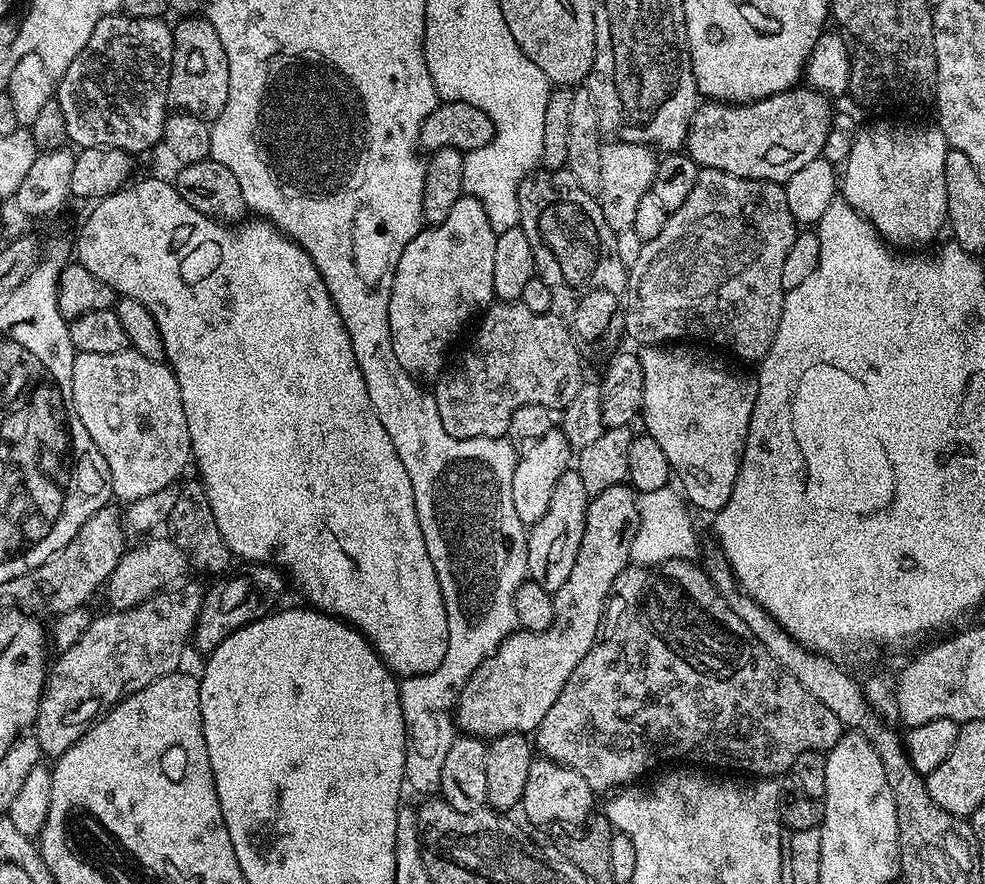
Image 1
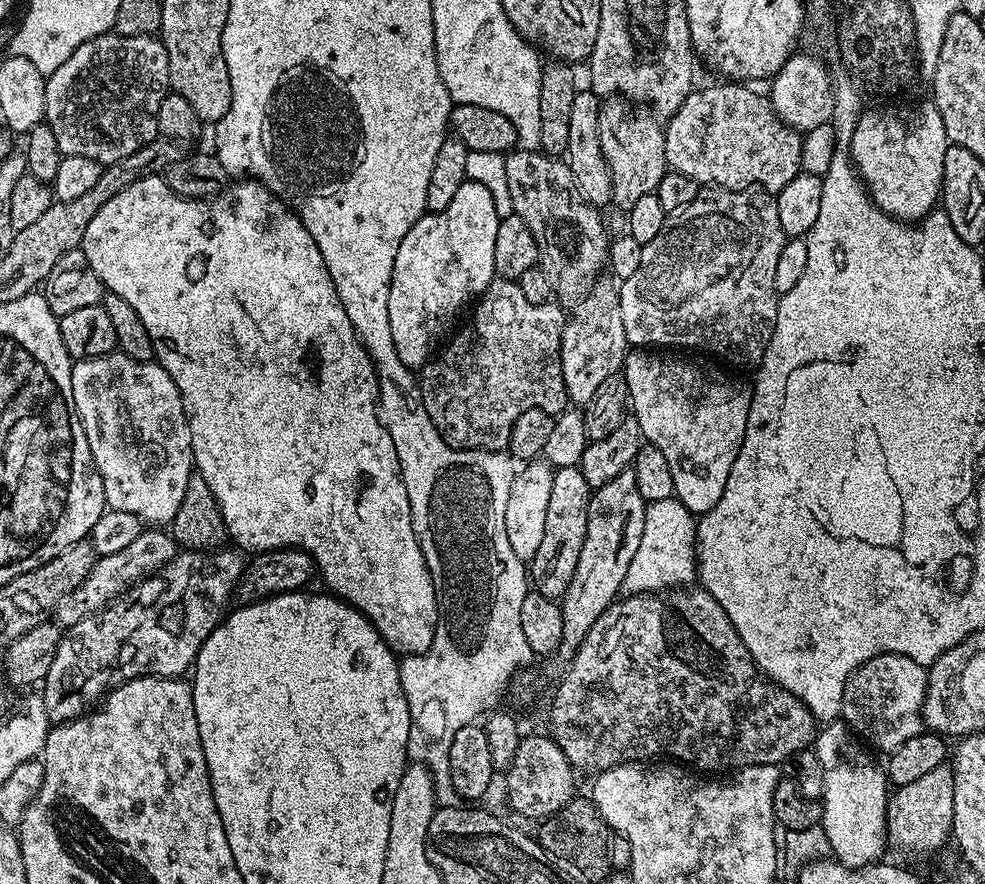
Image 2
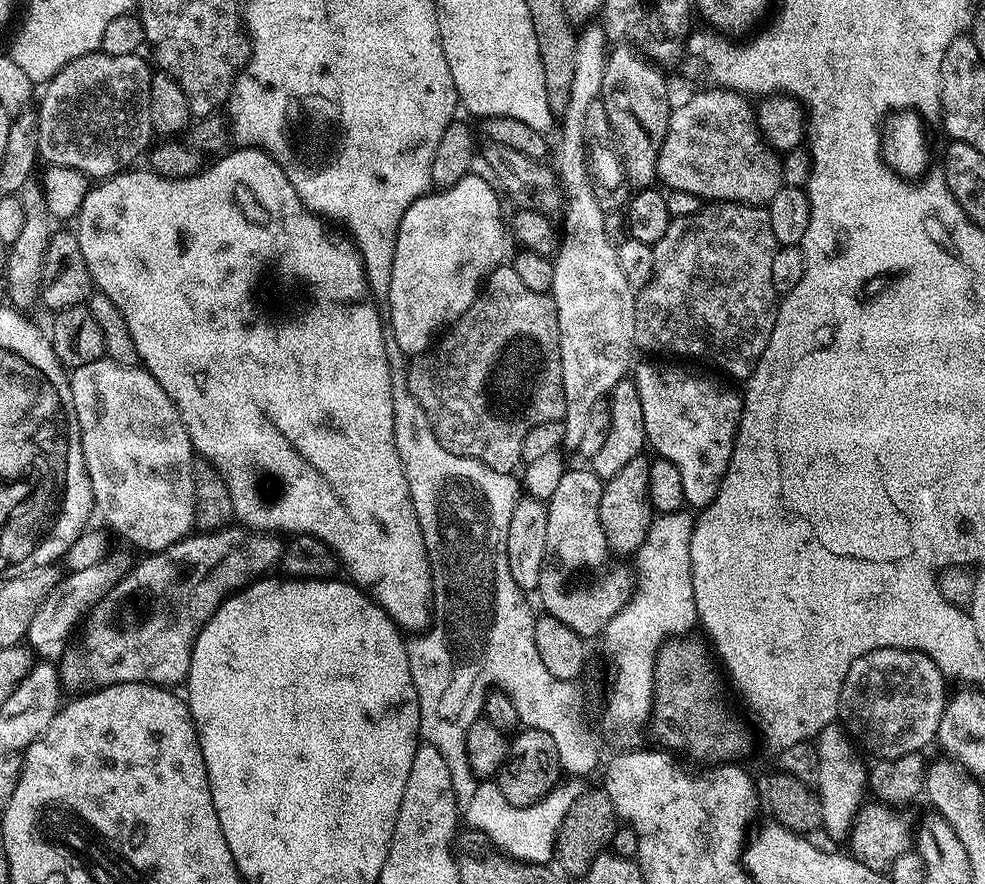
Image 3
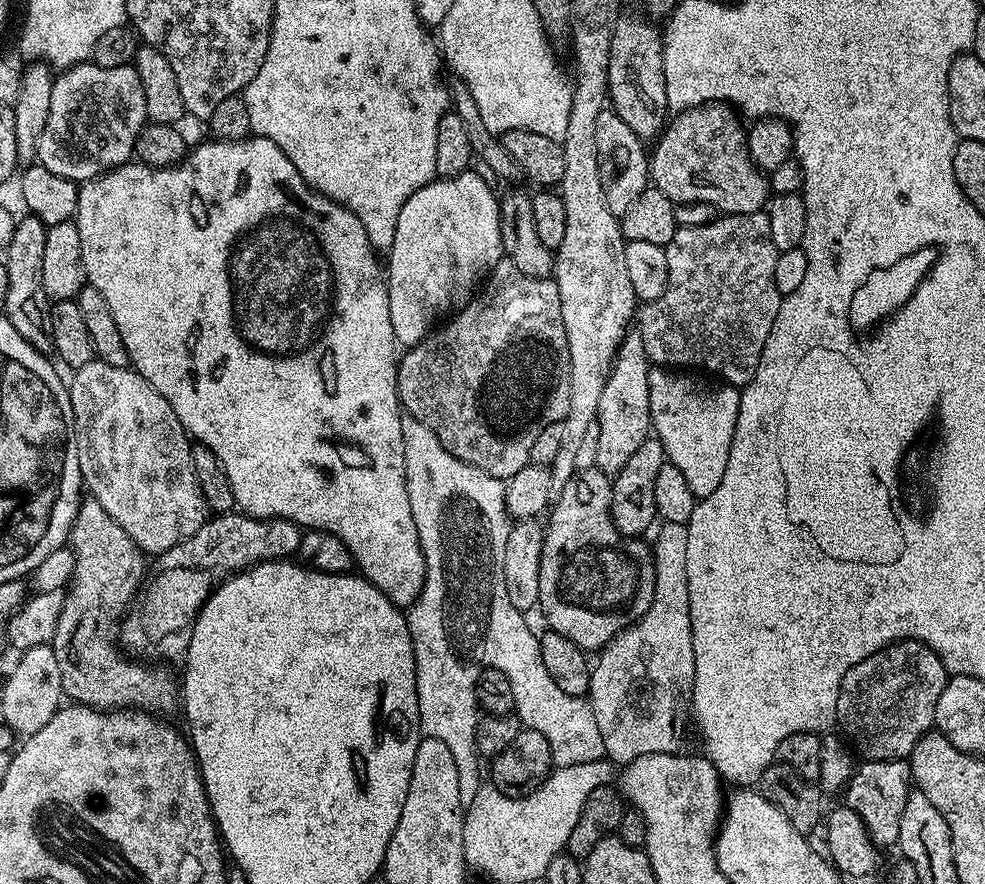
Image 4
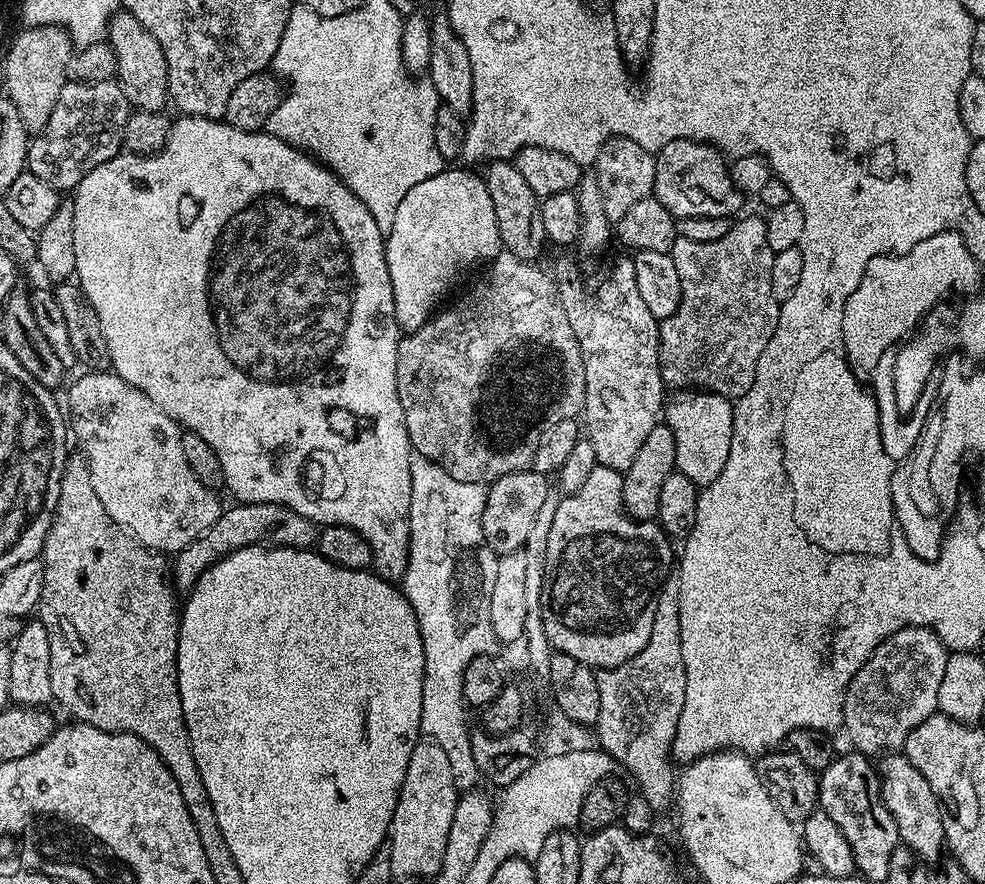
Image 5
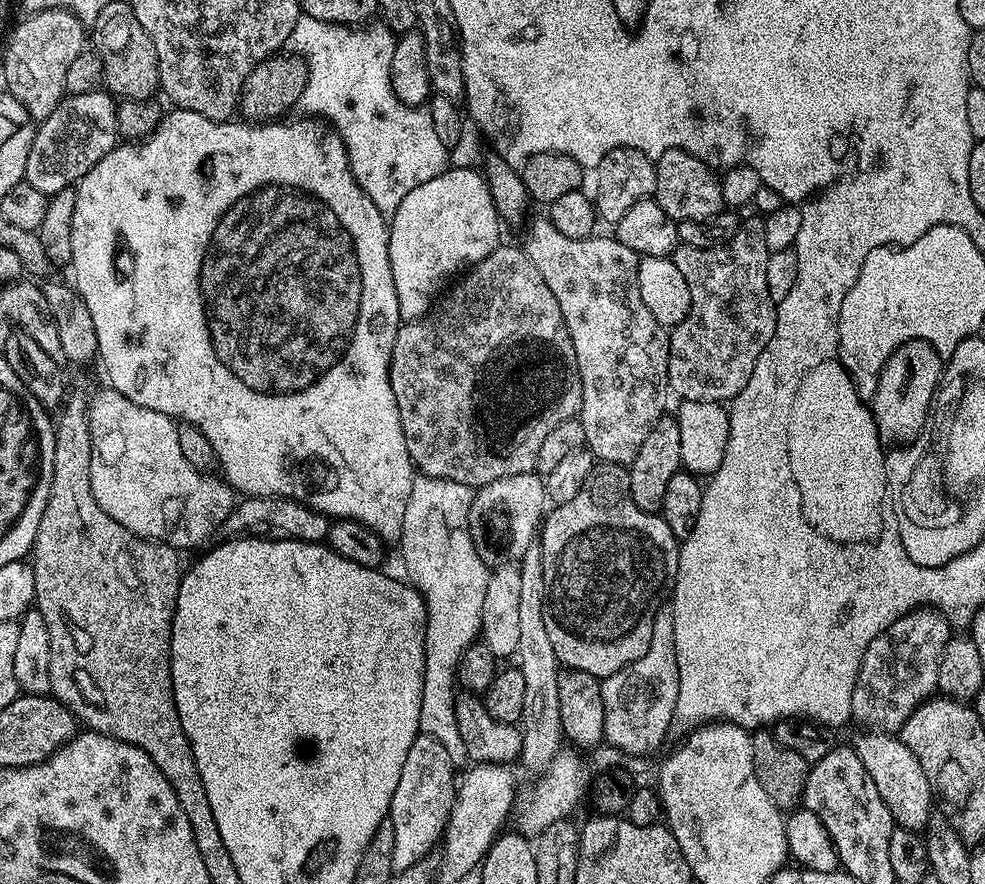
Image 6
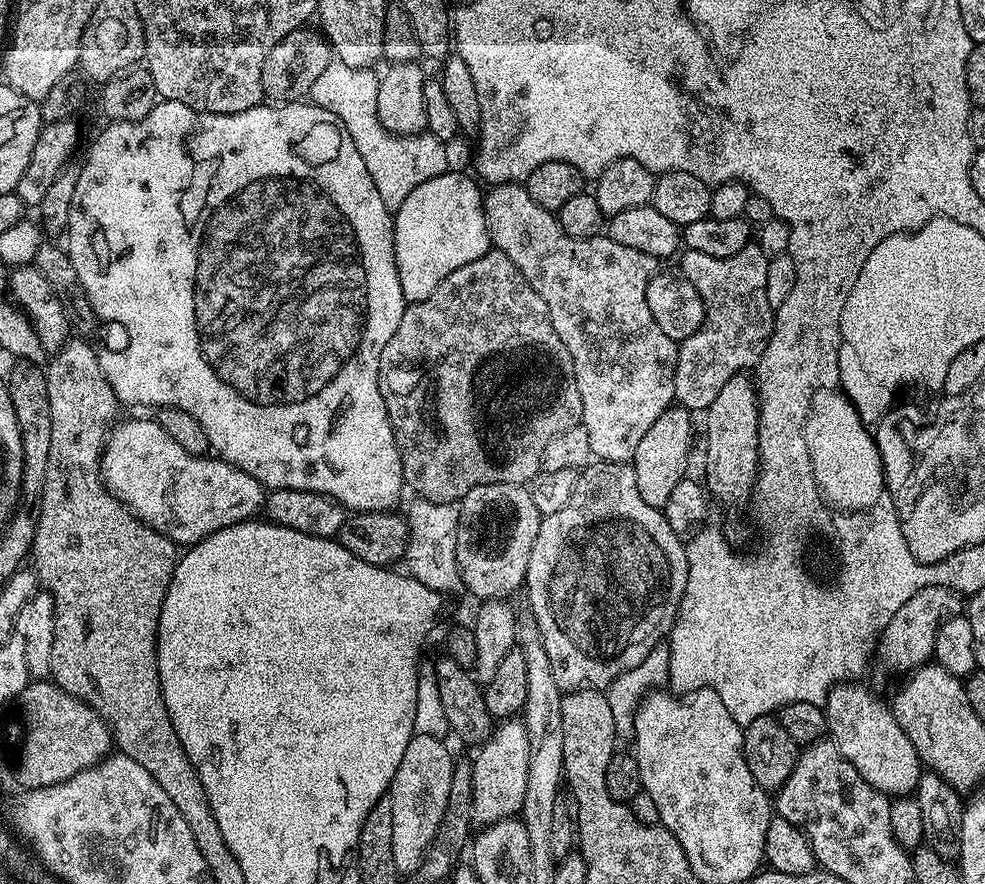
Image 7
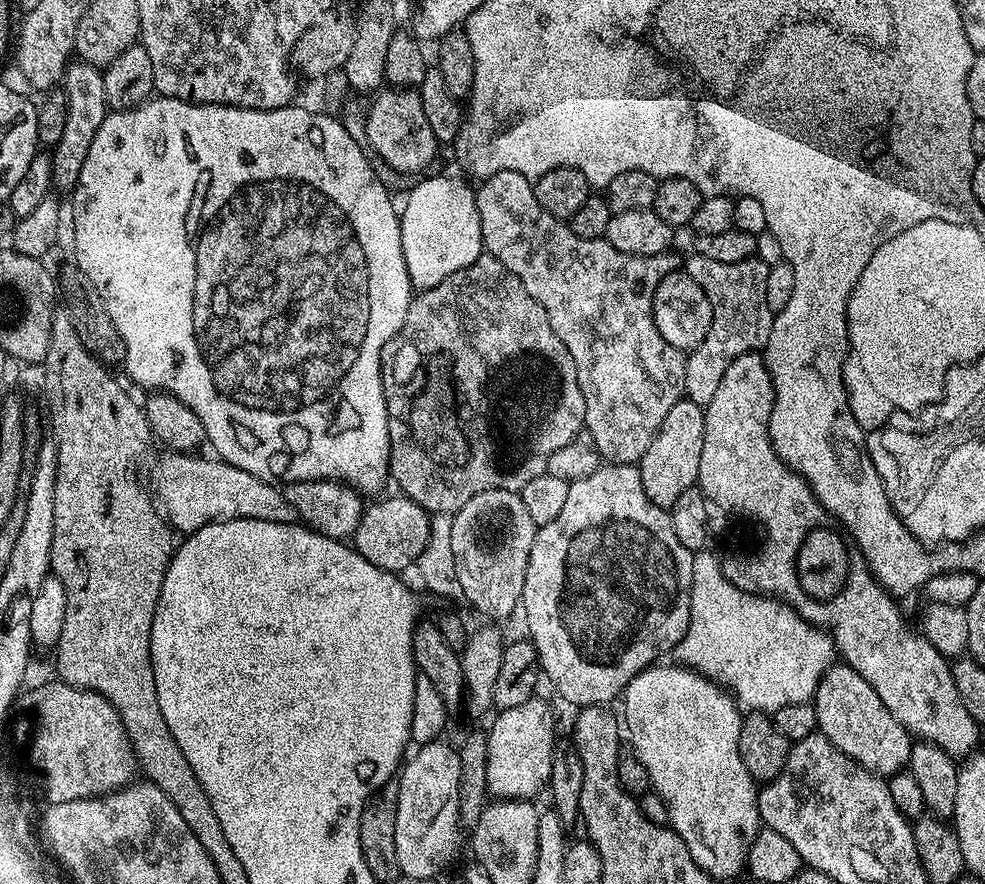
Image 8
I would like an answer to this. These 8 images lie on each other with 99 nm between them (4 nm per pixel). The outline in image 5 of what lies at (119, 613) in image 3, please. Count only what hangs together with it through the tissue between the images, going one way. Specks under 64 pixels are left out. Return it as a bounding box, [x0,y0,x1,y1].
[174,503,317,590]

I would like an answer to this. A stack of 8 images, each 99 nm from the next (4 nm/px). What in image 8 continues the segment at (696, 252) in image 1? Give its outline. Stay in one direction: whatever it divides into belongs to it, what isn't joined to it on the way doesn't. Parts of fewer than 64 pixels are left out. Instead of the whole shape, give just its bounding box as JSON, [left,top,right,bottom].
[684,254,773,406]

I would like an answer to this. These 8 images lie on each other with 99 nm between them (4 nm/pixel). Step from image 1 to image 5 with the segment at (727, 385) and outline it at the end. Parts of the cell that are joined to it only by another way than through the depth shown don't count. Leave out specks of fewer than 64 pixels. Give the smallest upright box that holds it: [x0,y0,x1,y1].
[663,390,734,486]

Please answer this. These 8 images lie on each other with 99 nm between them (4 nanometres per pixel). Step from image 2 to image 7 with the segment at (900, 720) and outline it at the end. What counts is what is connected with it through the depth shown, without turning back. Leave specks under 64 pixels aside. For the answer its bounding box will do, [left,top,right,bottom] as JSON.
[878,586,966,674]

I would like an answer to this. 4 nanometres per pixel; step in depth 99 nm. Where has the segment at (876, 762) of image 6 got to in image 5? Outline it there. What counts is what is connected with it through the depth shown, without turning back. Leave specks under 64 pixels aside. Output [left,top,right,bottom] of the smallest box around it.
[880,754,946,865]

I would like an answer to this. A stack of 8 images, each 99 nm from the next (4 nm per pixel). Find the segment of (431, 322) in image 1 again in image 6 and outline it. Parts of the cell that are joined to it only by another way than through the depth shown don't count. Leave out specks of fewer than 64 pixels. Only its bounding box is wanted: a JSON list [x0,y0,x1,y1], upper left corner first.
[388,166,502,321]

